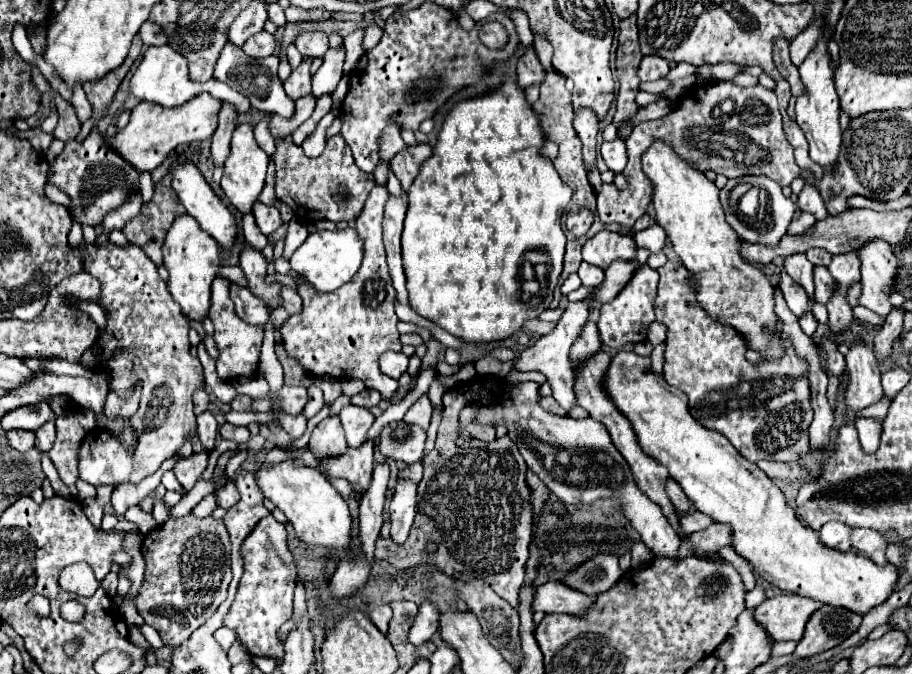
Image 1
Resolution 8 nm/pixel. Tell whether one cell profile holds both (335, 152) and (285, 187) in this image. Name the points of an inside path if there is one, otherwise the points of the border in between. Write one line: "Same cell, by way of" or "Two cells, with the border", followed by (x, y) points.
Same cell, by way of (313, 171)

